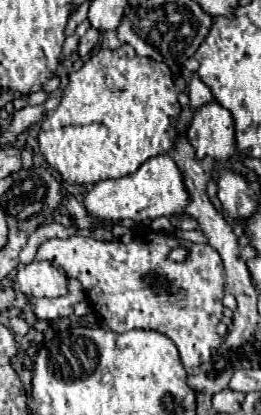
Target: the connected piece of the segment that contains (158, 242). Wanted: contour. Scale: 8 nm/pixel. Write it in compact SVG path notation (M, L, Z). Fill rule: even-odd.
M153 231L147 233L143 241L133 239L127 245L123 241L95 241L91 237L71 235L67 239L47 239L39 245L35 259L47 259L53 267L63 269L67 277L77 279L87 289L89 299L93 301L93 309L103 317L111 331L125 333L131 329L151 329L167 335L177 345L185 369L199 367L201 363L211 359L211 353L221 345L221 337L215 333L215 327L223 317L221 299L225 287L225 271L219 253L211 245L197 245L179 237L171 237L167 233L157 235ZM177 245L189 249L189 257L183 263L173 263L167 259L167 253Z

